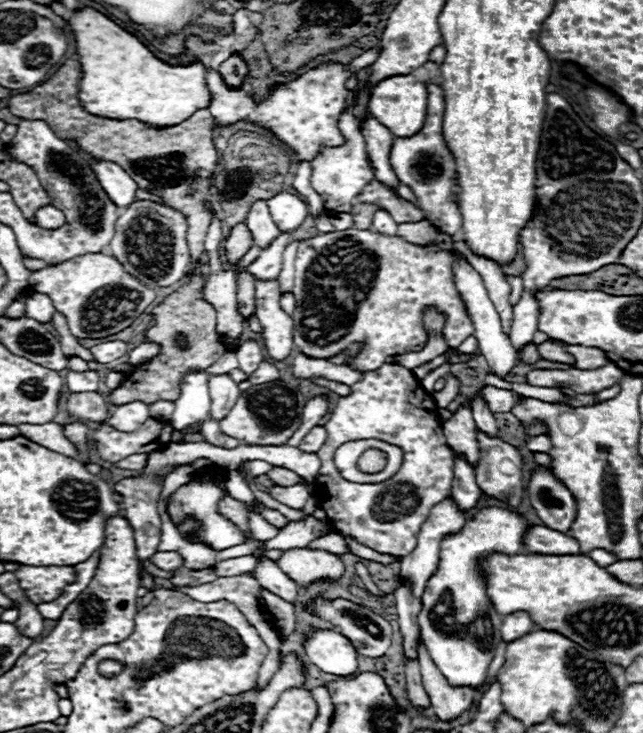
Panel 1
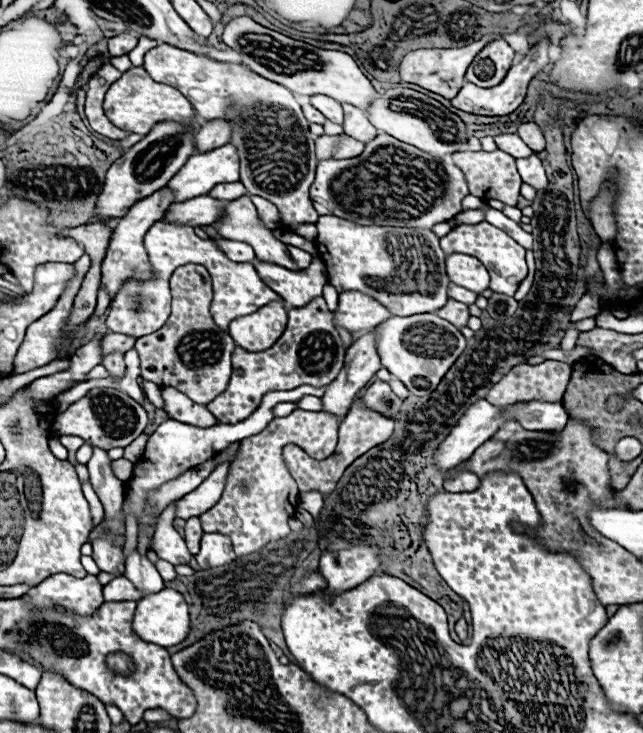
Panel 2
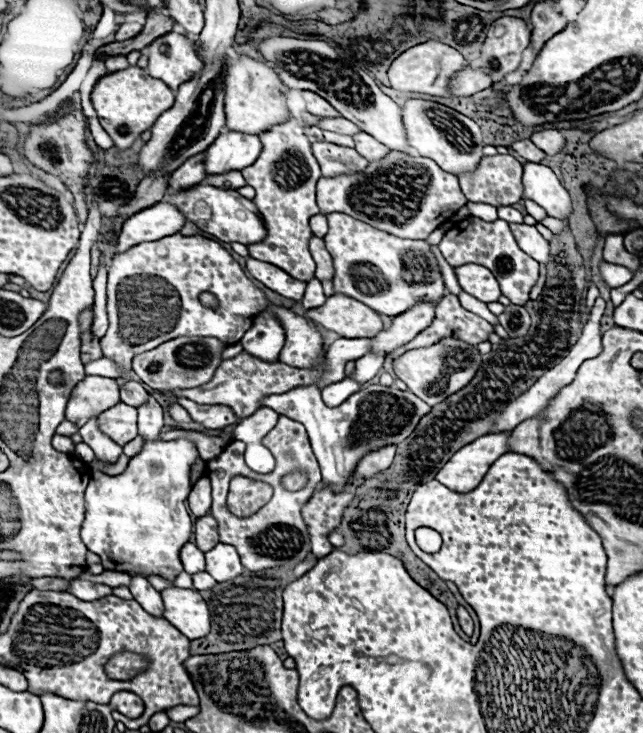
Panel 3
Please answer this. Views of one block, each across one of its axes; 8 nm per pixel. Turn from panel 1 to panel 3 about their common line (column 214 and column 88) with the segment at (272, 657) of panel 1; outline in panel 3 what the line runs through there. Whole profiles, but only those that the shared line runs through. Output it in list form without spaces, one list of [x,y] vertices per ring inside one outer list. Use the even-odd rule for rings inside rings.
[[[72,580],[70,586],[68,586],[68,592],[74,594],[76,598],[80,600],[86,600],[86,602],[92,602],[92,600],[100,600],[108,594],[112,594],[112,588],[110,586],[104,586],[104,584],[94,584],[90,580]]]

